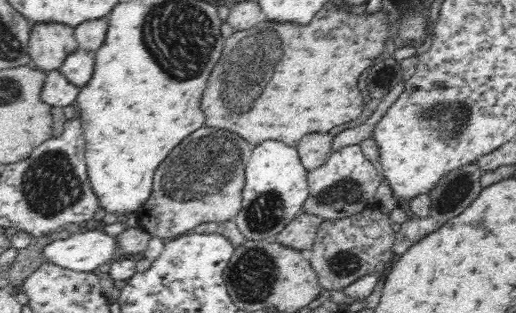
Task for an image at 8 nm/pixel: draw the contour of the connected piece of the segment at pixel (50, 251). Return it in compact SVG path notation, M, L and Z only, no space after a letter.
M98 230L64 235L45 245L41 259L77 272L92 272L100 265L117 259L116 238Z

